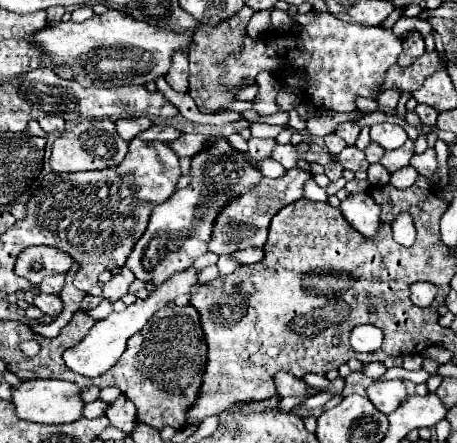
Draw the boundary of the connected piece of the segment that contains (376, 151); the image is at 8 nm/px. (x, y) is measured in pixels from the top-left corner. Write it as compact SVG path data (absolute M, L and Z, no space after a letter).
M370 142L370 144L366 146L364 154L366 154L366 160L368 160L370 164L374 164L374 162L378 162L378 160L382 158L382 154L384 154L384 148L382 148L380 144L376 144L376 142Z

